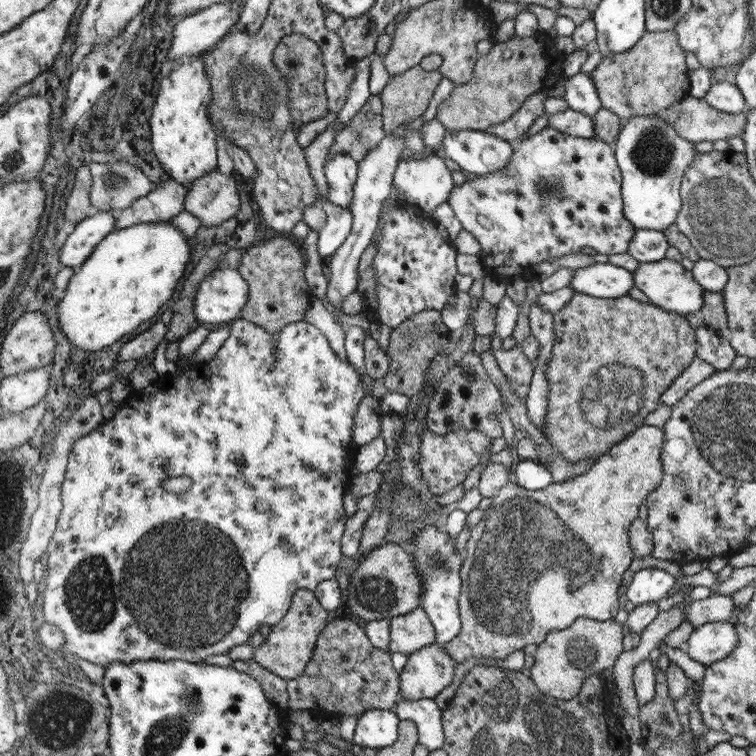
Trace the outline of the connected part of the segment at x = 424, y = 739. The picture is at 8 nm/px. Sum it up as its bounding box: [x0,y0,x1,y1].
[395,698,445,754]

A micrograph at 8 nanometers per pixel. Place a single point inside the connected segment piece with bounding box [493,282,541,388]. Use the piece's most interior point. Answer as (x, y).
(512, 363)

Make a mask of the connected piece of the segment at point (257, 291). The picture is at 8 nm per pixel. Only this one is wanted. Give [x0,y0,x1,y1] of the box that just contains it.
[239,236,311,334]

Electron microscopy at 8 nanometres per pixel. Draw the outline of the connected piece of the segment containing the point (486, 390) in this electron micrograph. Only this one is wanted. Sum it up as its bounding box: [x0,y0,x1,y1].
[425,350,505,440]

